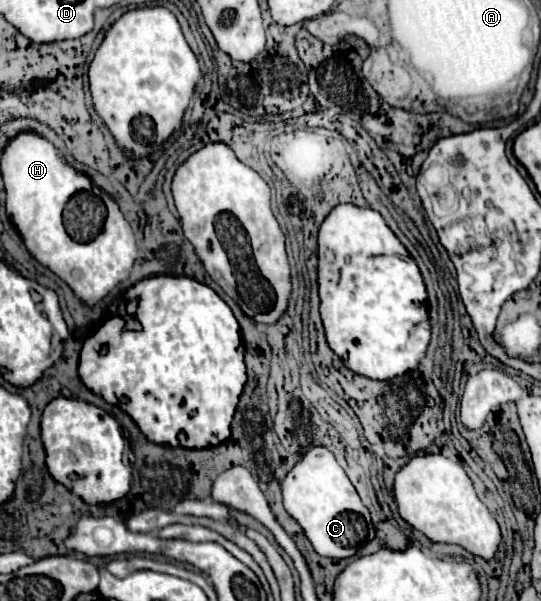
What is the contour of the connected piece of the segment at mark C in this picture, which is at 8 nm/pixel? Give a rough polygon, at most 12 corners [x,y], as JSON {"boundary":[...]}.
{"boundary":[[326,447],[282,481],[318,555],[354,557],[370,511]]}

